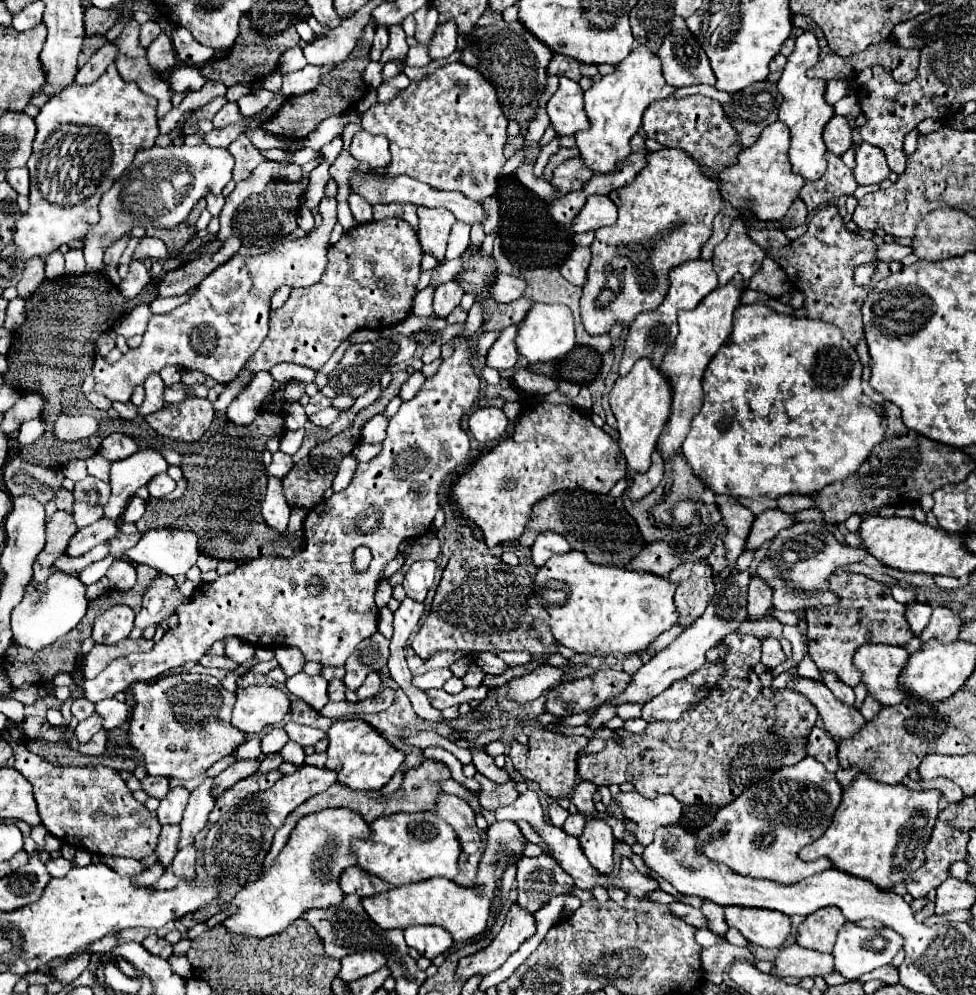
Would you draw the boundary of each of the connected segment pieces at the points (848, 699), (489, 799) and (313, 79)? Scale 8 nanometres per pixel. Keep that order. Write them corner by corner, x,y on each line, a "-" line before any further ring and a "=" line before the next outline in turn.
823,673
823,679
825,679
825,685
831,689
831,693
833,693
841,703
845,703
845,705
849,705
849,707
853,705
855,693
853,693
851,687
843,685
841,681
837,681
837,677
833,677
833,673
=
475,773
475,779
481,785
479,803
487,811
495,811
497,807
511,805
519,797
519,793
515,791
515,781
509,781
505,785
497,785
497,783
489,781
487,777
483,777
481,773
=
307,65
299,71
293,73
281,73
283,79
283,93
287,97
291,95
301,95
301,93
309,93
317,87
317,83
321,81
321,77
331,69
331,65
327,67
315,67
315,65

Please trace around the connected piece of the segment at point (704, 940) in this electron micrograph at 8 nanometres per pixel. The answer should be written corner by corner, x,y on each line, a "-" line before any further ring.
701,928
695,931
695,941
697,941
701,947
707,947
707,945
725,943
725,938
711,933
708,929

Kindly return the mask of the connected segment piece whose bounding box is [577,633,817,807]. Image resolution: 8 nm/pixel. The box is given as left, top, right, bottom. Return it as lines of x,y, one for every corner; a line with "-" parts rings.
729,633
729,637
723,639
723,645
727,647
727,653
719,659
725,665
725,673
705,699
689,707
679,721
653,721
639,735
617,729
607,739
603,751
577,759
579,775
595,783
597,787
613,783
621,785
625,781
631,781
635,789
645,797
669,793
683,805
707,803
721,807
733,801
733,797
737,797
737,793
747,789
753,781
759,781
761,777
781,769
783,765
799,763
807,755
807,733
815,727
817,721
815,705
809,703
805,695
793,689
773,689
761,685
759,677
753,671
753,665
759,661
757,657
761,657
761,641
757,637

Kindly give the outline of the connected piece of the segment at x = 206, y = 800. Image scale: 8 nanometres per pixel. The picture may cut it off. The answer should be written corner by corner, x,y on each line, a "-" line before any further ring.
205,779
191,795
189,795
189,803
187,809
183,813
183,821
181,821
181,837
177,843
177,849
183,849
187,845
193,843
193,837
207,825
207,817
215,805
213,797
209,797
209,785
213,783
213,779

